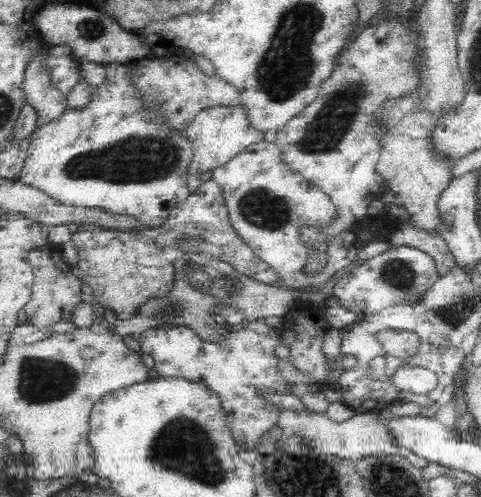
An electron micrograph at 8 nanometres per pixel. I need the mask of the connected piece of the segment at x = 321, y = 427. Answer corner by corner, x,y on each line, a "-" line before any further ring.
279,409
276,413
276,423
274,430
289,429
293,435
299,435
302,439
311,439
311,441
321,441
321,447
327,451
333,451
335,457
339,459
359,459
369,453
399,453
395,448
393,434
387,428
385,422
381,422
380,412
369,411
364,414
354,414
351,419
337,423
327,417
327,414
311,411
293,411
289,409

